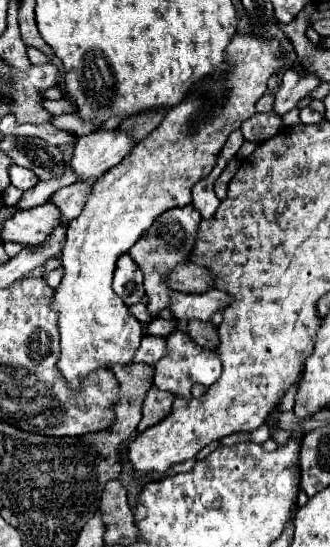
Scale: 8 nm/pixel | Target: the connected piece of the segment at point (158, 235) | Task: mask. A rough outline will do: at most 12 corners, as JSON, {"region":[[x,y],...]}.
{"region":[[170,208],[130,248],[144,272],[148,314],[174,290],[166,276],[188,262],[200,212]]}

